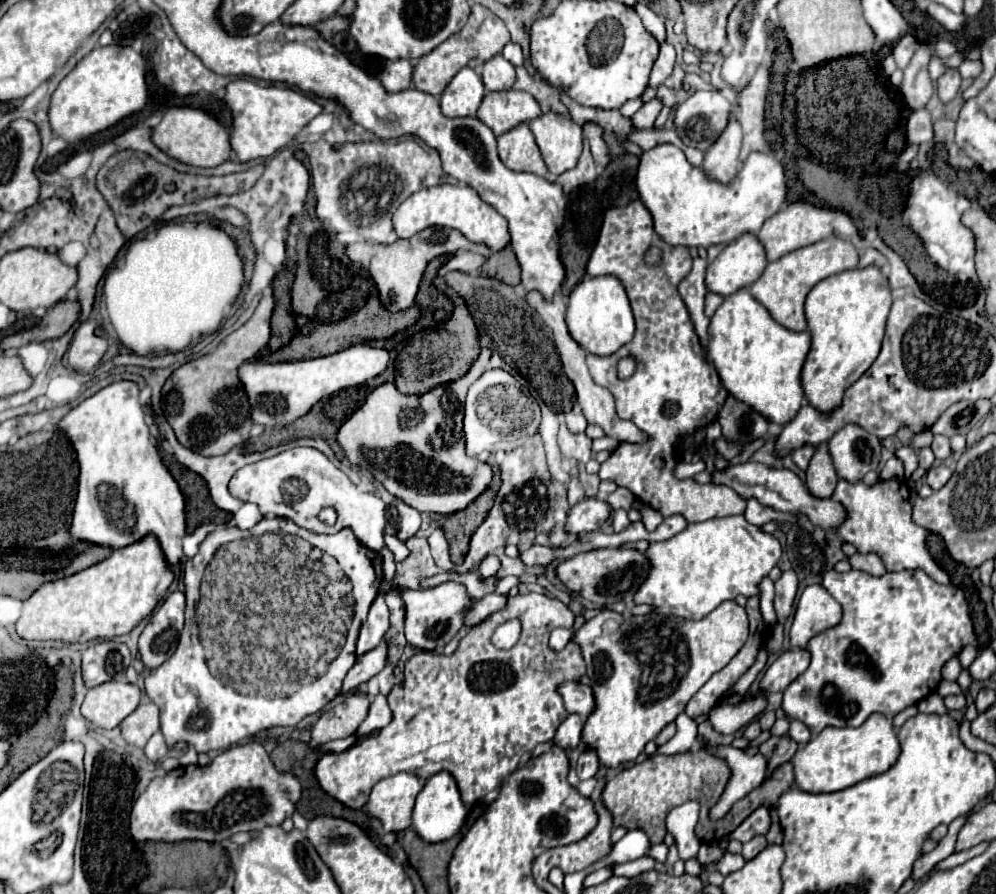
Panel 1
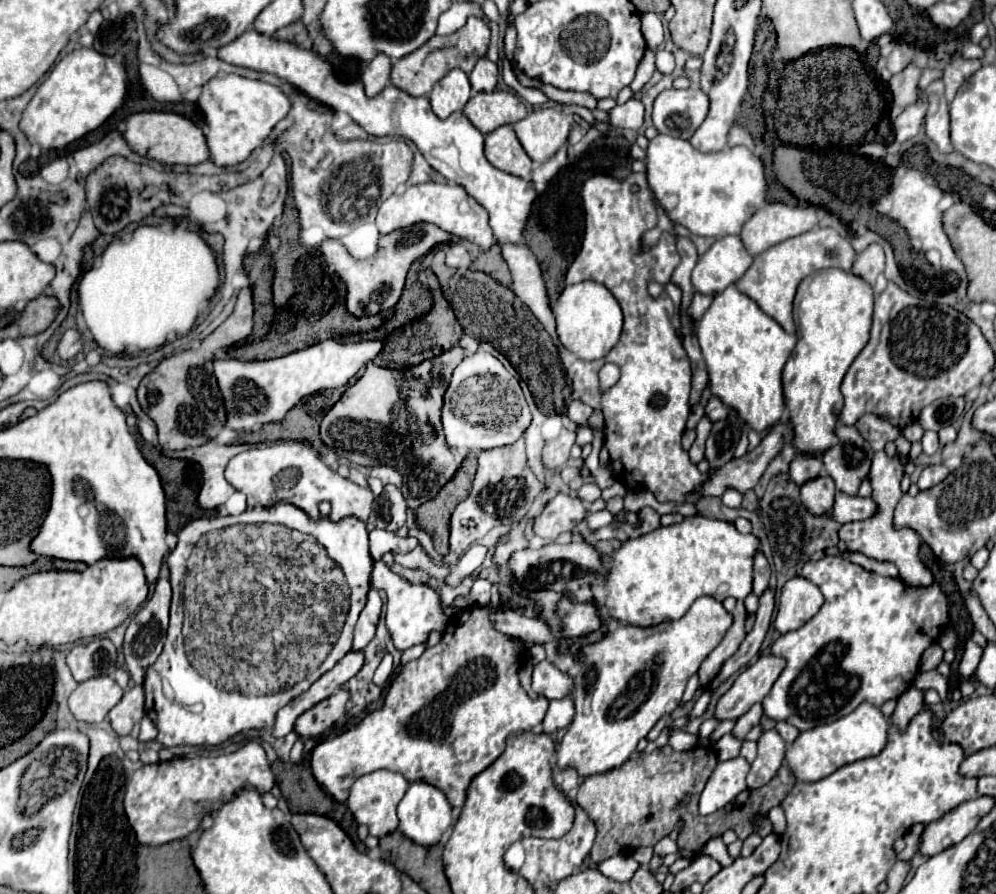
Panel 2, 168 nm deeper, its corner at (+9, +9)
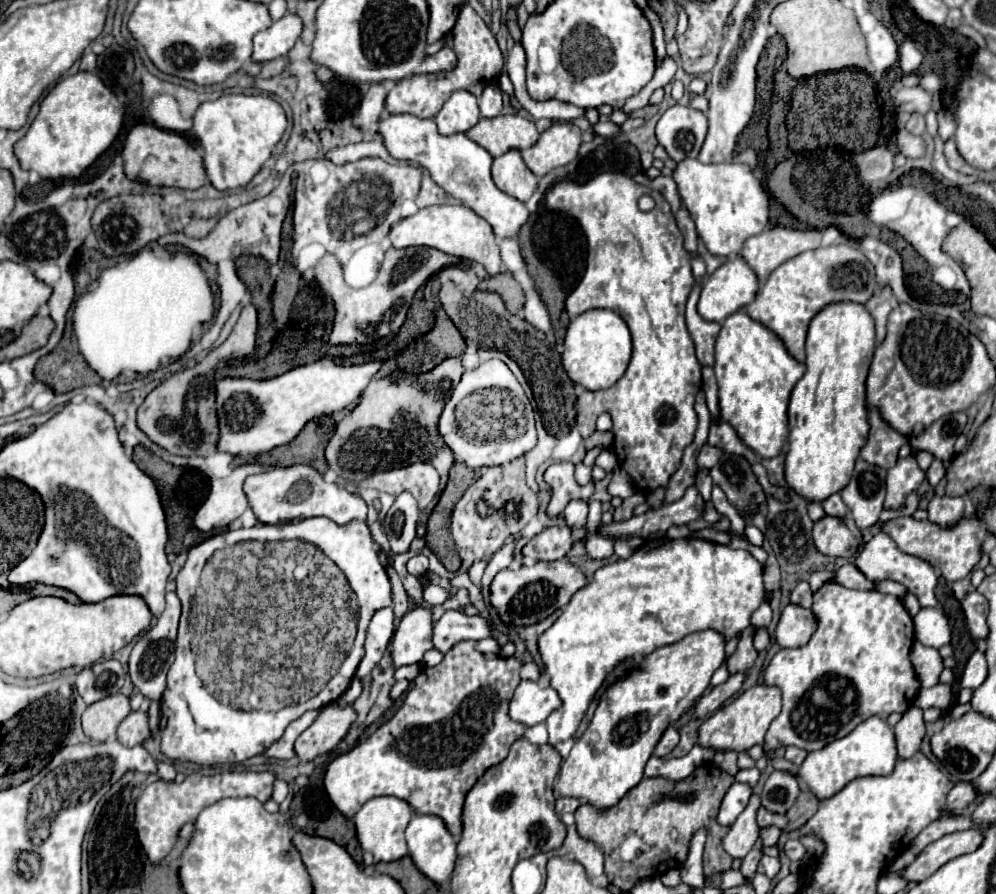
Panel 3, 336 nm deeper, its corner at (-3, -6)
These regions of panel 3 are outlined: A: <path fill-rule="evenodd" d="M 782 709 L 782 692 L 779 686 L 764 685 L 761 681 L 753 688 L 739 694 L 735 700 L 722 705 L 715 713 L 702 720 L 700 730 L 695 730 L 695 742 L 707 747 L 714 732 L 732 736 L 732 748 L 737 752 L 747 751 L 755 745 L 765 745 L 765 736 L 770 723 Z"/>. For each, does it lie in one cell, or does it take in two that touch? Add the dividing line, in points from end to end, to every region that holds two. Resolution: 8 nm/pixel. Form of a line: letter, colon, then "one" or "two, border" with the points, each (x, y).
A: one

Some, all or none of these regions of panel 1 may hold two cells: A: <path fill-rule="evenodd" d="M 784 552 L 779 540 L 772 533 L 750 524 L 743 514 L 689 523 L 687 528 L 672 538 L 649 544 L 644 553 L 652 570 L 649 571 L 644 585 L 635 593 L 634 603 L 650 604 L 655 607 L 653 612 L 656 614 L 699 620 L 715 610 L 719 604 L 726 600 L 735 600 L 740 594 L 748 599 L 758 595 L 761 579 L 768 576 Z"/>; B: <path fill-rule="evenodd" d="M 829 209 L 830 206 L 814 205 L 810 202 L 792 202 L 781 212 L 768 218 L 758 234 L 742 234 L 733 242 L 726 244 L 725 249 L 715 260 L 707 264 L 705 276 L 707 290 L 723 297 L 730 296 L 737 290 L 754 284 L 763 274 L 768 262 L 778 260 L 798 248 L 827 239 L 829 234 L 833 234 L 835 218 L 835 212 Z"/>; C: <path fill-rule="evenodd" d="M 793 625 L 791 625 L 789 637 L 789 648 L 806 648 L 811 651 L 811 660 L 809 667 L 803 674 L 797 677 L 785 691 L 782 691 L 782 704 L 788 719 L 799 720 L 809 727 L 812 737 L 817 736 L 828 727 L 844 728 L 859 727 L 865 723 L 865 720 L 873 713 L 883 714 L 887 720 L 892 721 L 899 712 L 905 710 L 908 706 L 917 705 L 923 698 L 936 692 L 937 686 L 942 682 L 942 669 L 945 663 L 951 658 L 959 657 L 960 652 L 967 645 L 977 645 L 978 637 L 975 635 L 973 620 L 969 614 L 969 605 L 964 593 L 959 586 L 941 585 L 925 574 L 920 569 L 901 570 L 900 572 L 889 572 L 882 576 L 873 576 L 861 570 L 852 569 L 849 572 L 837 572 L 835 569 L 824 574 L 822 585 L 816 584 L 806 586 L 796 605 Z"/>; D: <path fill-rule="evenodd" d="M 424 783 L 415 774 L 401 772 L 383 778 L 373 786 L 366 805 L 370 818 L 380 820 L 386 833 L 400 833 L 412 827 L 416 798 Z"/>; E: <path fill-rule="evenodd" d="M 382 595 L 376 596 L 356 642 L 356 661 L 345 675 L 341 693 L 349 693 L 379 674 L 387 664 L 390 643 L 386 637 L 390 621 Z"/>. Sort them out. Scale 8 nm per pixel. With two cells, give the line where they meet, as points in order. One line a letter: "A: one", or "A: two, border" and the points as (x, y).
A: one
B: two, border (756, 234), (756, 237), (764, 247), (768, 261)
C: two, border (822, 585), (842, 608), (842, 617), (838, 623), (814, 636), (805, 645), (806, 647)
D: one
E: two, border (385, 638), (371, 649), (356, 657)

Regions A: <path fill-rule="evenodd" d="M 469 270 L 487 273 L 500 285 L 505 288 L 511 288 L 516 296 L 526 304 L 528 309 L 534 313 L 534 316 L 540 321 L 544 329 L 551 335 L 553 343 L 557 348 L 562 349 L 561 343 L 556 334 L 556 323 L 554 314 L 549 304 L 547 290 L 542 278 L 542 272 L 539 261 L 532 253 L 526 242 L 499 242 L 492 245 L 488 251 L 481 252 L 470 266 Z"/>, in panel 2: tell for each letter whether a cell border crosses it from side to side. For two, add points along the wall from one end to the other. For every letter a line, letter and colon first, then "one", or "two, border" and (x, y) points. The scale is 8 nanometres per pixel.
A: two, border (499, 243), (501, 256), (511, 274), (511, 287)

